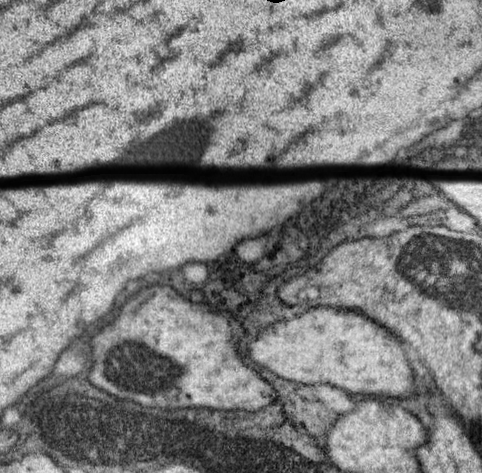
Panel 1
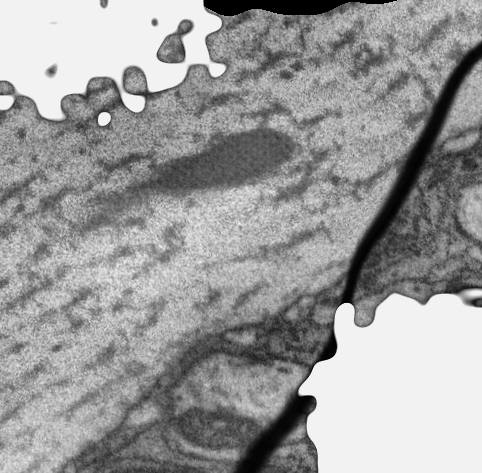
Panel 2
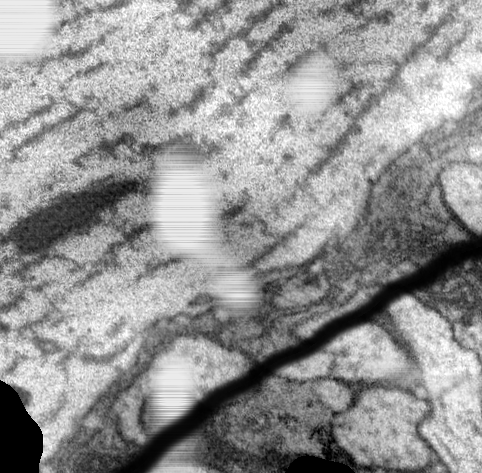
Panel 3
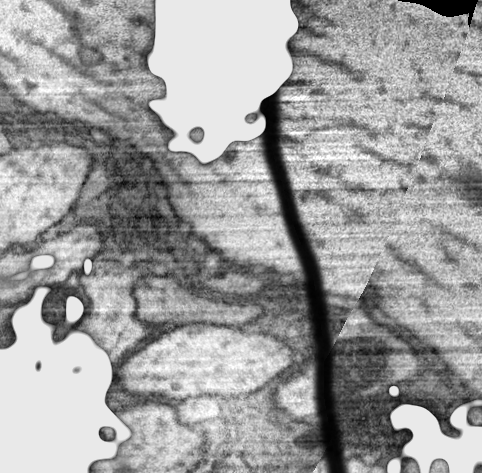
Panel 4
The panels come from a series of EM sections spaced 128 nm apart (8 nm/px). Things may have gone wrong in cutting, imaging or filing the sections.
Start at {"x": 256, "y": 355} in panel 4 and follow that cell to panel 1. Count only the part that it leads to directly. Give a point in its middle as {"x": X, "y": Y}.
{"x": 322, "y": 346}

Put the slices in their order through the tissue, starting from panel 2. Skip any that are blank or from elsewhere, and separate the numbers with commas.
2, 1, 3, 4

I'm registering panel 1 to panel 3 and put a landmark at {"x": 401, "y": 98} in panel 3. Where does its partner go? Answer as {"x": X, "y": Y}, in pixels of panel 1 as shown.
{"x": 387, "y": 105}

